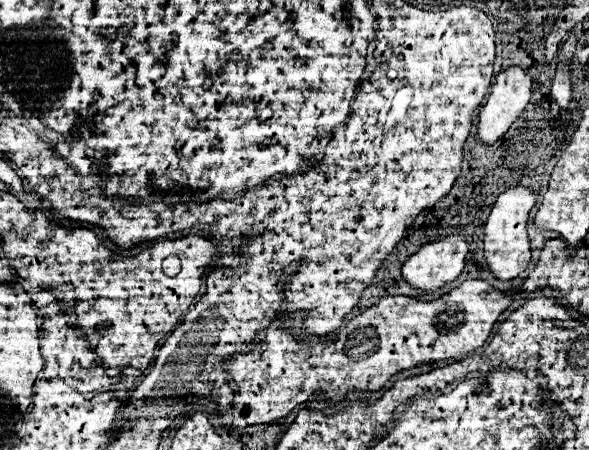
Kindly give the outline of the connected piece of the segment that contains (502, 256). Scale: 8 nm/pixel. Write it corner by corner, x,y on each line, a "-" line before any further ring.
521,184
511,186
505,192
501,192
497,196
497,202
493,204
489,220
485,224
485,258
487,258
491,272
499,280
511,280
519,276
531,260
527,220
529,220
529,212
533,206
535,206
535,200
531,200
531,188
521,186

